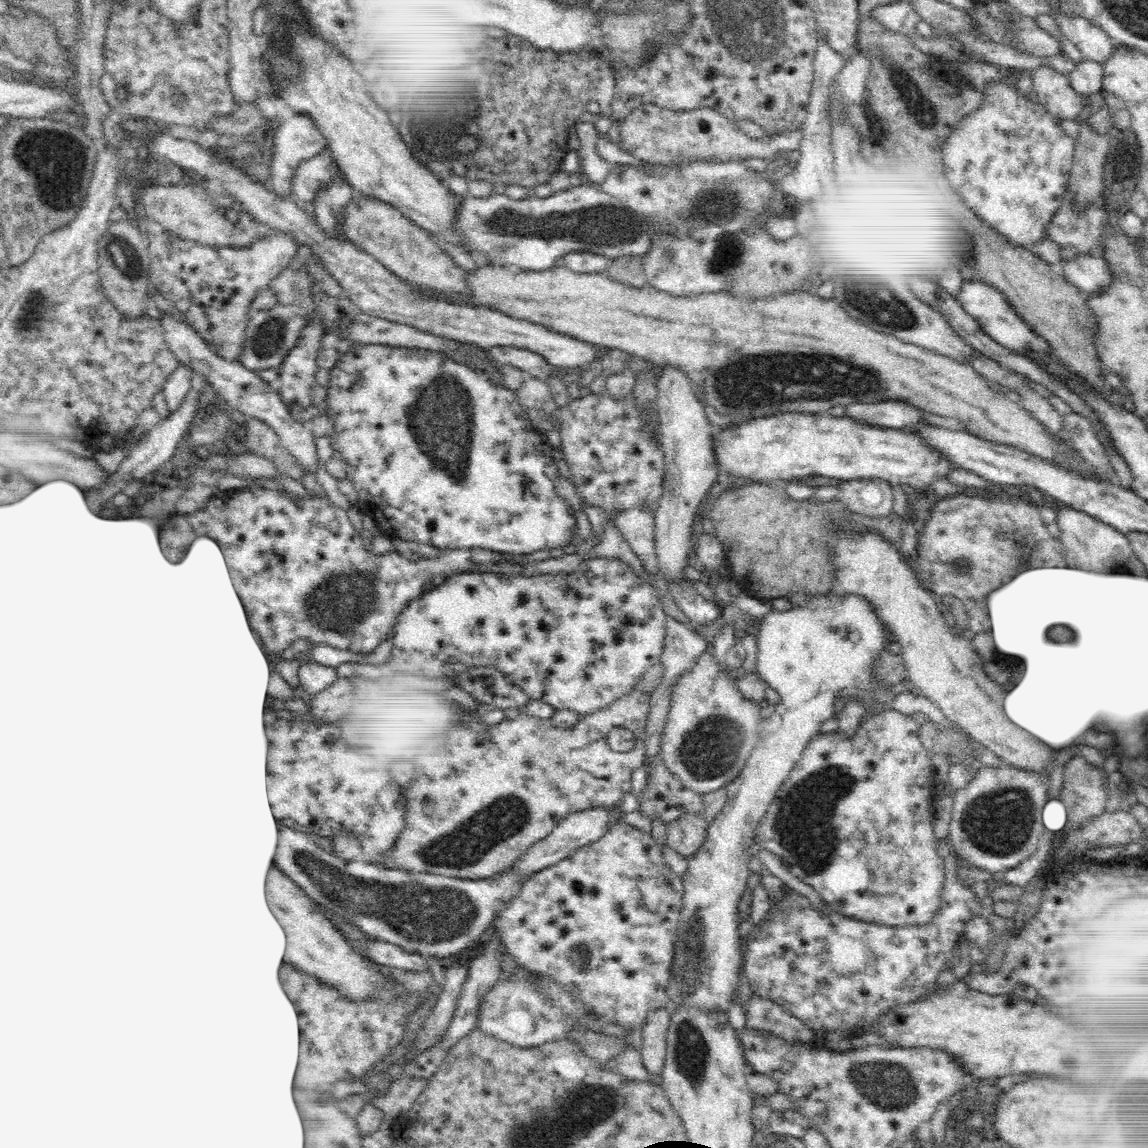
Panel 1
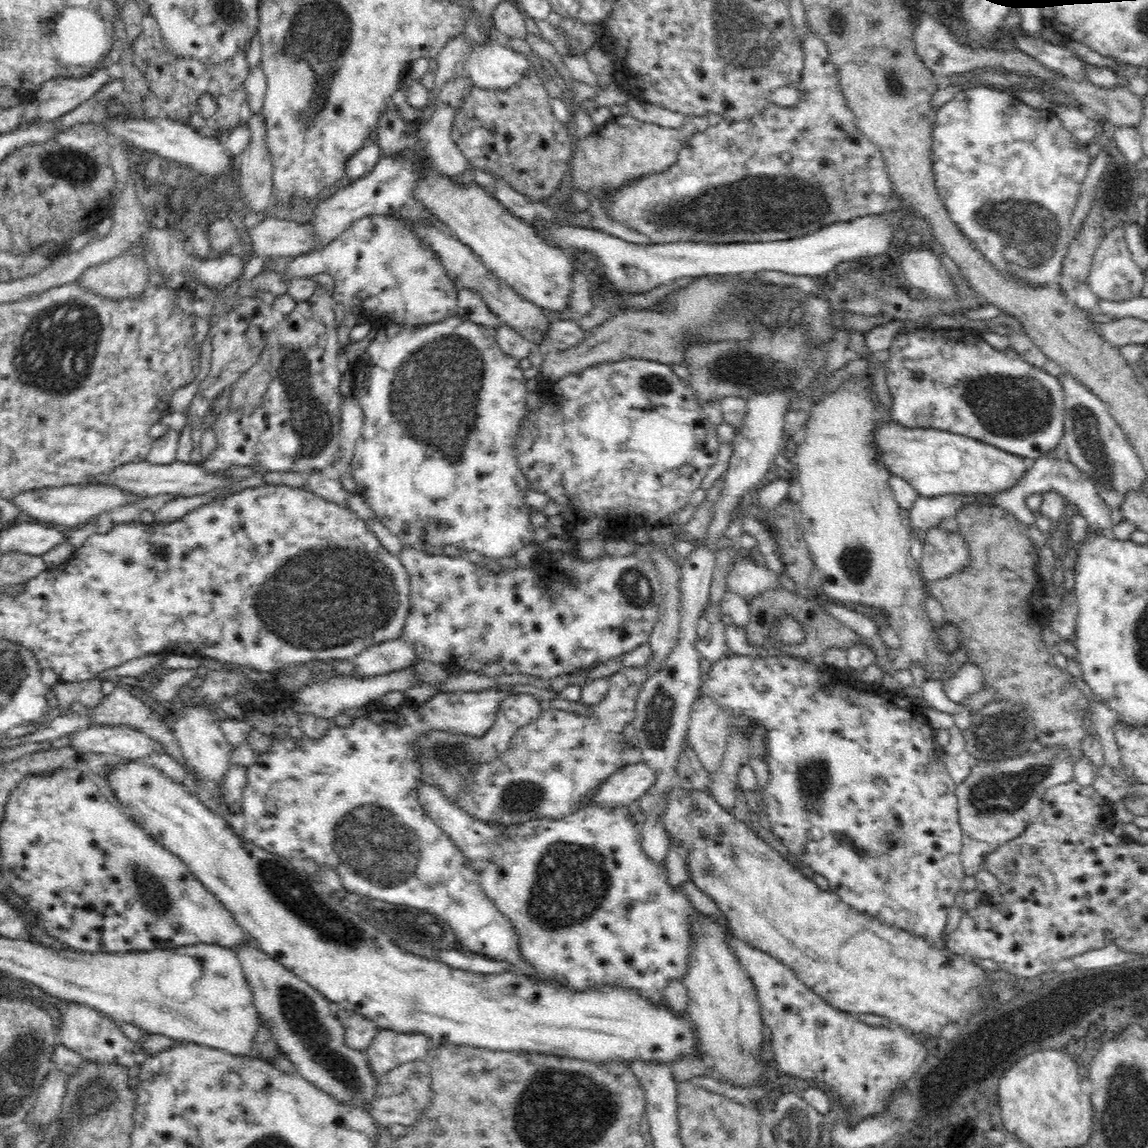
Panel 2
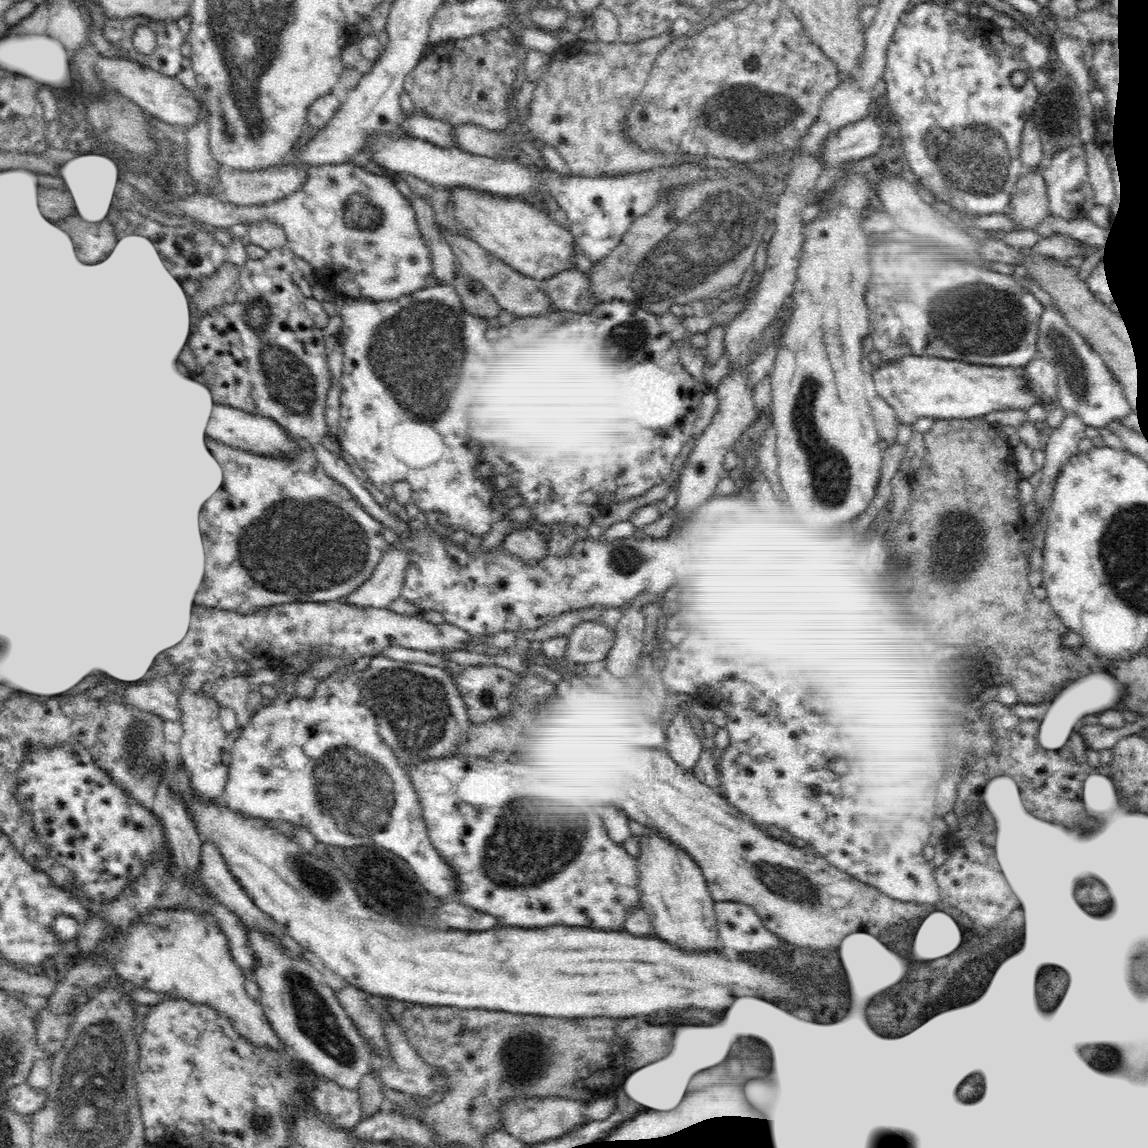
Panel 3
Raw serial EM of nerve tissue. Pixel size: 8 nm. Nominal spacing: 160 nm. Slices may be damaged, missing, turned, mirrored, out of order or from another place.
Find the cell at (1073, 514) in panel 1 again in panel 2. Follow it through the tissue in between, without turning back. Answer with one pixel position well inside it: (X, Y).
(1141, 651)

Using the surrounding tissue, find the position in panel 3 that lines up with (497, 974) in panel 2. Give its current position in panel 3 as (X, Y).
(466, 929)

